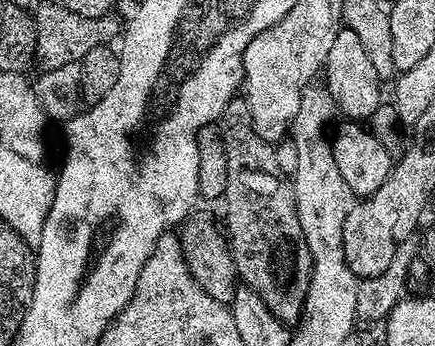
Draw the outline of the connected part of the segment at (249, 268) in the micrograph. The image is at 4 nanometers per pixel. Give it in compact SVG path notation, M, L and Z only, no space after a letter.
M244 96L233 97L231 103L223 107L215 126L226 149L223 229L229 249L233 252L237 276L248 288L255 290L259 299L267 303L267 307L286 327L296 326L301 319L305 293L309 290L313 261L299 227L293 186L277 174L281 165L277 149L256 134L251 109Z

